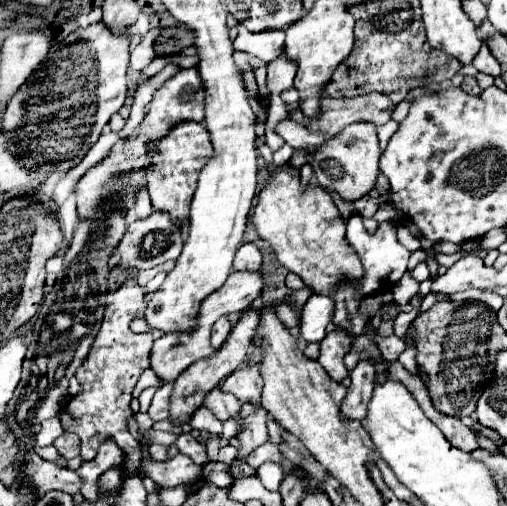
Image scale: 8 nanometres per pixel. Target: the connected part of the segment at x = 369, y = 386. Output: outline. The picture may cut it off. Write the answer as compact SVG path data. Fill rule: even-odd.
M361 359L351 371L351 387L341 403L341 417L363 421L367 417L367 401L375 387L375 367L371 361Z

